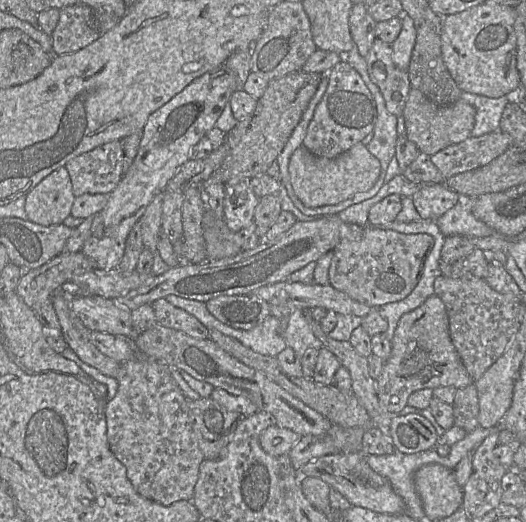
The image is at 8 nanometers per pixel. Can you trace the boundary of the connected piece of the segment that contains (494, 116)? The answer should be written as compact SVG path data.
M462 91L460 99L472 105L476 110L475 124L471 132L473 137L500 129L503 110L510 101L505 95L499 98L490 98L465 91Z

